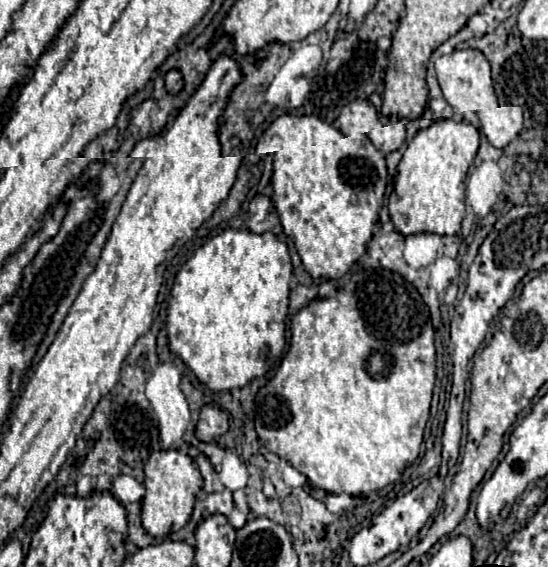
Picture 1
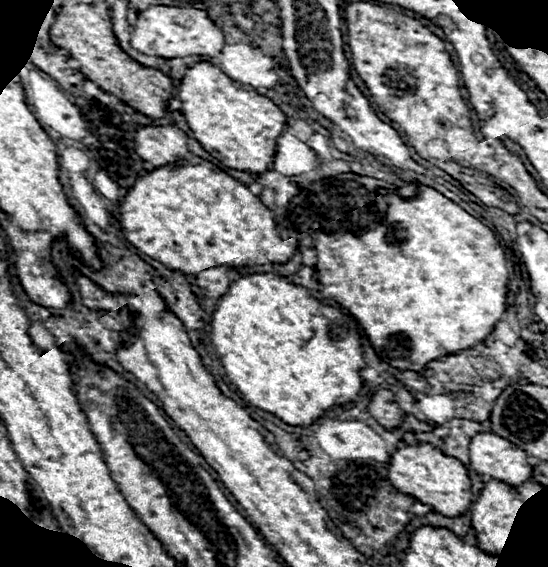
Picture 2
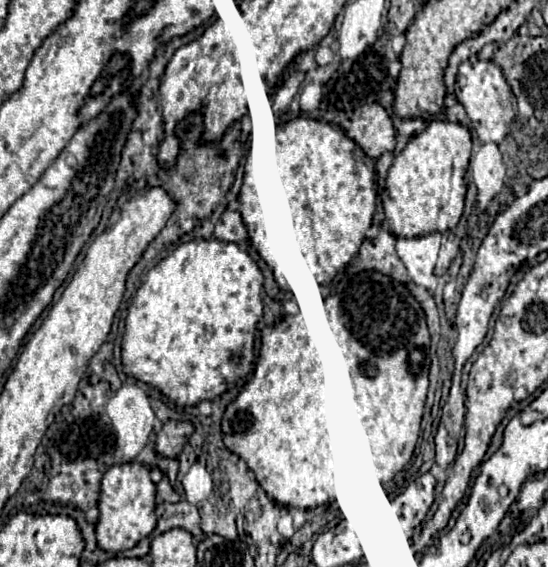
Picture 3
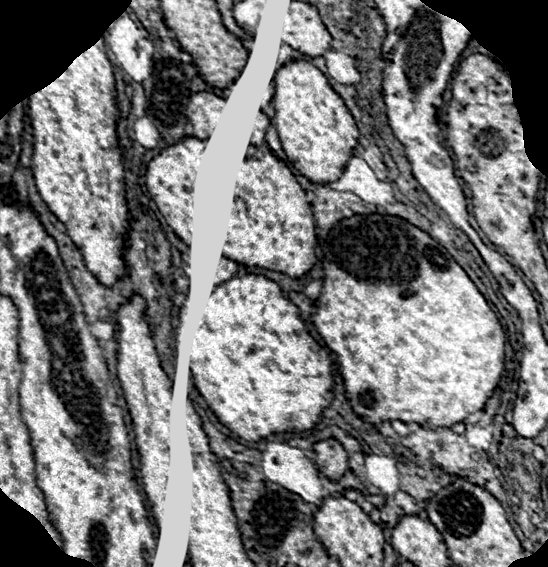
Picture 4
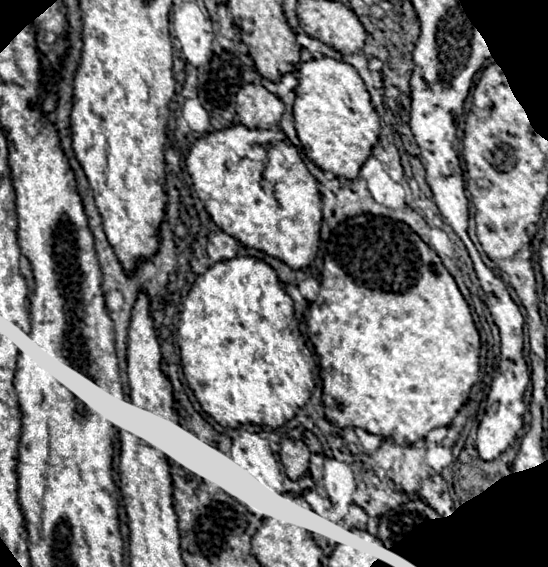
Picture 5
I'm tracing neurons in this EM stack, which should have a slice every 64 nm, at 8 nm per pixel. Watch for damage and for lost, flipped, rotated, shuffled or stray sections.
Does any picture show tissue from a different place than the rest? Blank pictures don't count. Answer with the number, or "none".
none

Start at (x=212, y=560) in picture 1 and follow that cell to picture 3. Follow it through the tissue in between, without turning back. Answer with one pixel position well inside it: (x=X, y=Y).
(x=174, y=554)

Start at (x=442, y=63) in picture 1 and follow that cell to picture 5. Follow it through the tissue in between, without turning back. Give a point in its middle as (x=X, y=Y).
(x=336, y=24)

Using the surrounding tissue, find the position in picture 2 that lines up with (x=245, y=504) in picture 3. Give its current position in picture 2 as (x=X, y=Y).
(x=475, y=374)

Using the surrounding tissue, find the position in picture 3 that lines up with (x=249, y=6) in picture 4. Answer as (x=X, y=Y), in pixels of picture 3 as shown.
(x=474, y=75)

